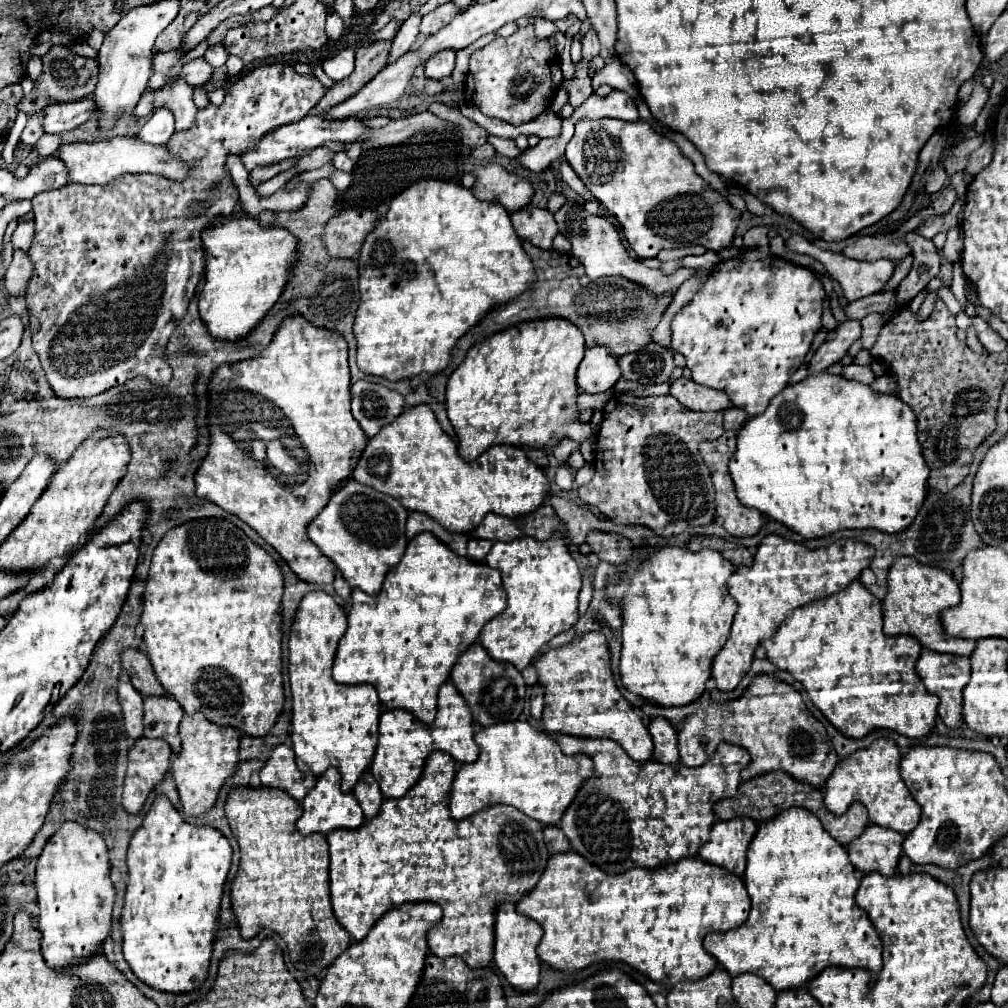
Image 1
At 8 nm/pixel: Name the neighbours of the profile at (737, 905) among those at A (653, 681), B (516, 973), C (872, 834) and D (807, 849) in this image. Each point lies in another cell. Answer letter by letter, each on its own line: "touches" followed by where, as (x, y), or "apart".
A: apart
B: touches (538, 924)
C: apart
D: touches (728, 929)

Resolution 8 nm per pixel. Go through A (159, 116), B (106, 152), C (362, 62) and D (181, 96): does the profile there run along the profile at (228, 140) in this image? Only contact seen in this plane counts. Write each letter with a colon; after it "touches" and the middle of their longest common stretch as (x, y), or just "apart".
A: touches (170, 137)
B: touches (142, 173)
C: touches (318, 101)
D: touches (191, 124)

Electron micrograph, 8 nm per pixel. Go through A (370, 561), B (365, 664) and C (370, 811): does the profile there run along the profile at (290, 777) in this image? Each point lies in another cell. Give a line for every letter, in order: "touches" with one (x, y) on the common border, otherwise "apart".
A: apart
B: apart
C: apart

